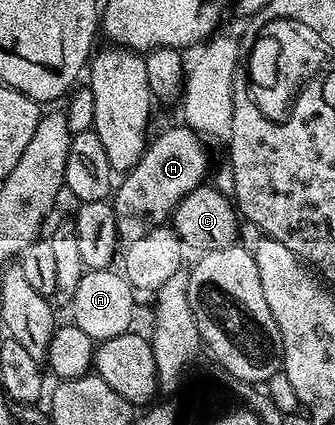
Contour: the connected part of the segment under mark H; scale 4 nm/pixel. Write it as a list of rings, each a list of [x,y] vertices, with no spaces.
[[[184,123],[160,133],[149,140],[144,154],[129,173],[123,174],[124,181],[115,186],[110,204],[115,212],[115,225],[123,244],[138,241],[150,230],[163,226],[176,209],[176,204],[190,191],[205,184],[208,173],[208,149],[205,138]]]

